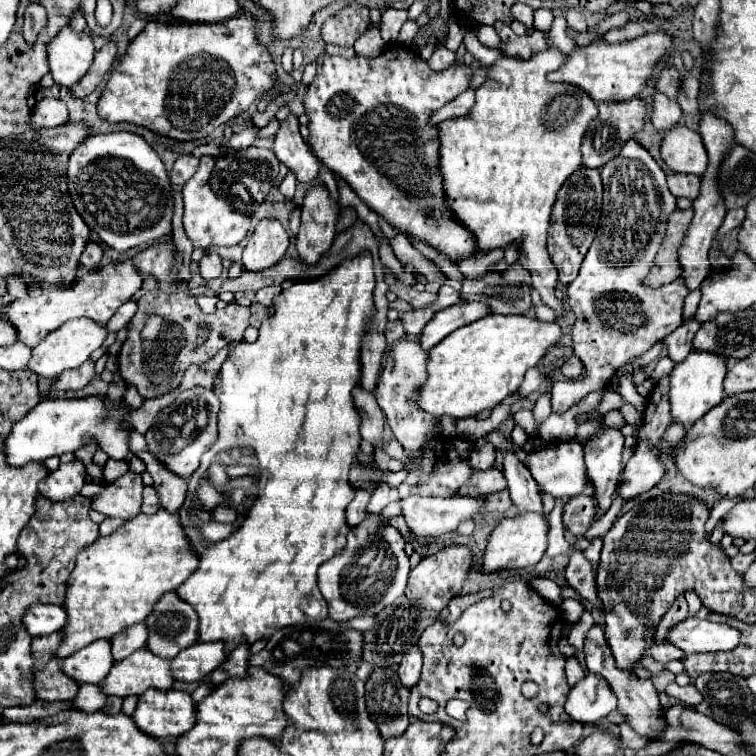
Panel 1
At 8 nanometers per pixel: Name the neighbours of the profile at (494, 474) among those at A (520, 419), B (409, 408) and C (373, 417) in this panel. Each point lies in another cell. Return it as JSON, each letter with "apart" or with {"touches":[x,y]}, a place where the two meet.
{"A":"apart","B":{"touches":[466,483]},"C":"apart"}

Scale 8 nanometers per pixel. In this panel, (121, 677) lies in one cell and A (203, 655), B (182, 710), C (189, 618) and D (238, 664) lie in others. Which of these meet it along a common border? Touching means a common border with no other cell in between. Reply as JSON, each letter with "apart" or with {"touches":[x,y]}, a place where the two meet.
{"A":{"touches":[172,670]},"B":{"touches":[154,688]},"C":{"touches":[156,653]},"D":"apart"}

